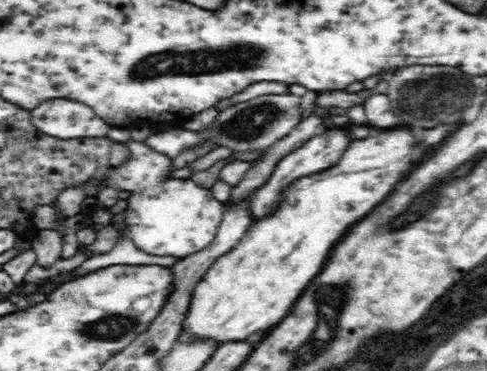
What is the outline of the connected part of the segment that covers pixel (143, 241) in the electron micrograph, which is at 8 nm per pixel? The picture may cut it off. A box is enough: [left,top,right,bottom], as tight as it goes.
[106,138,225,258]

